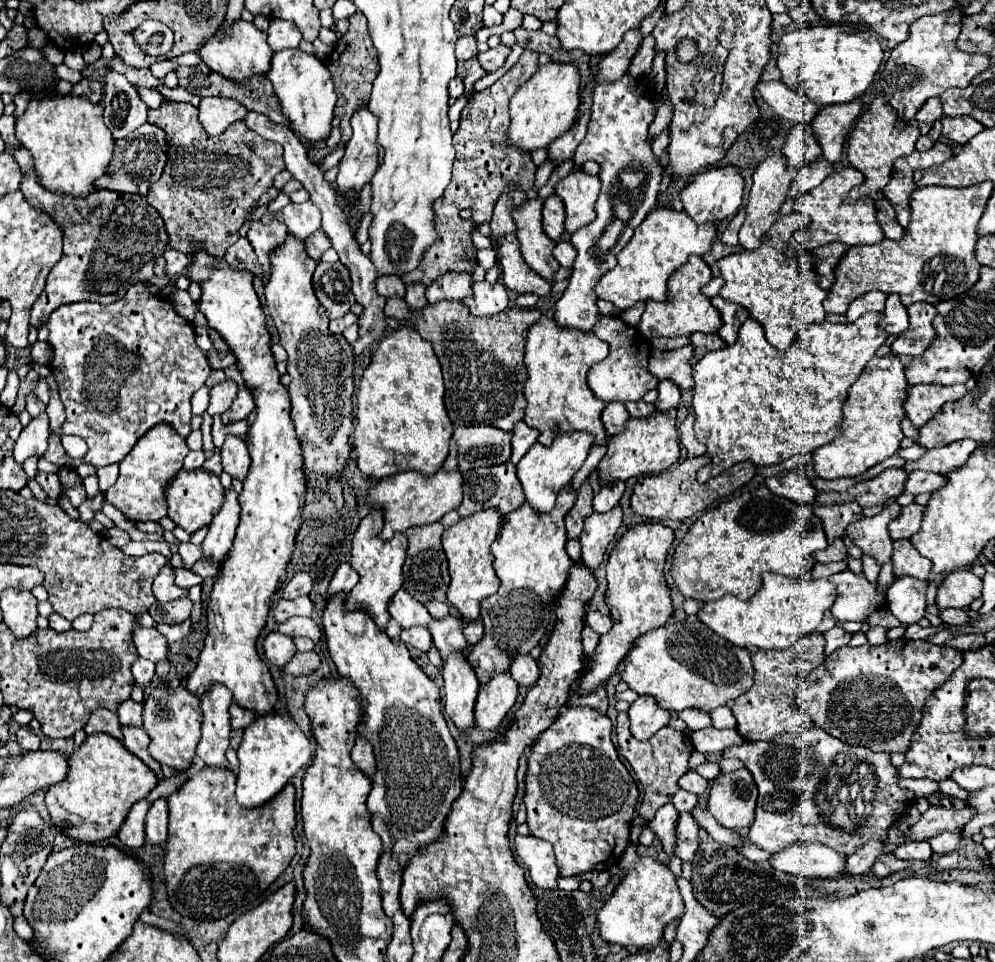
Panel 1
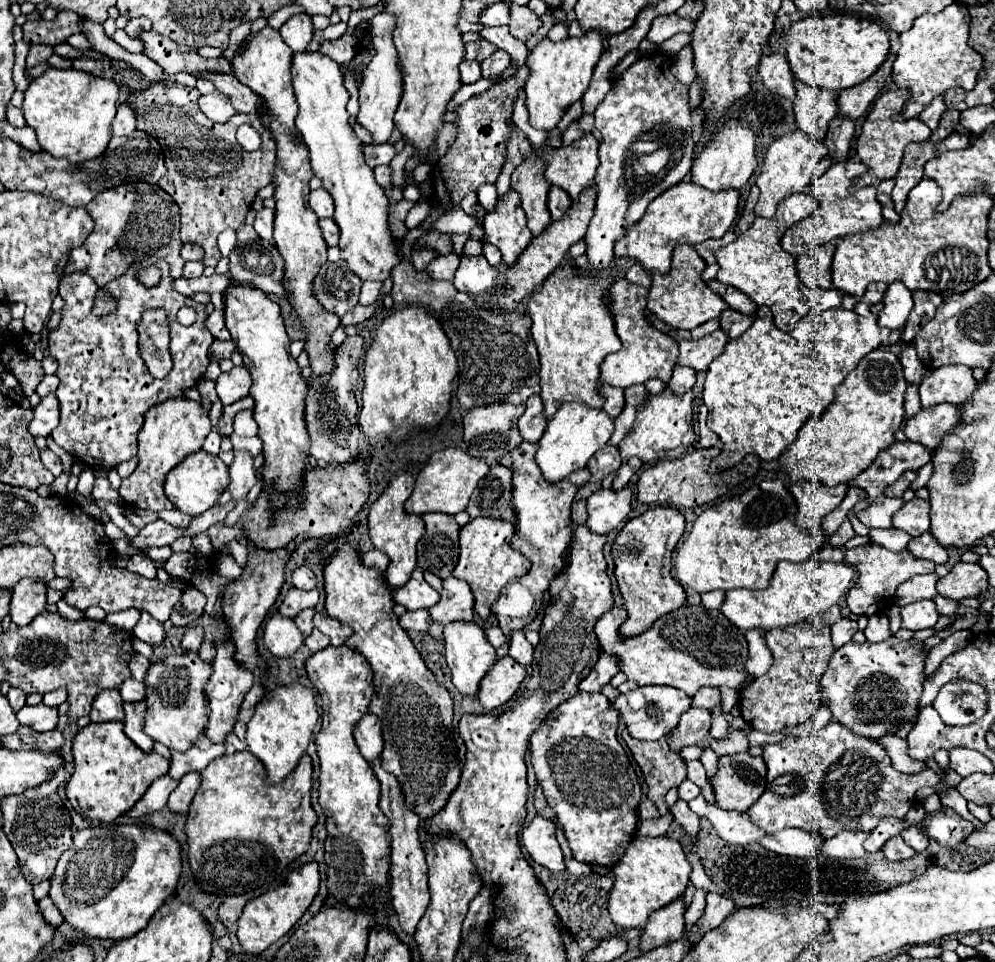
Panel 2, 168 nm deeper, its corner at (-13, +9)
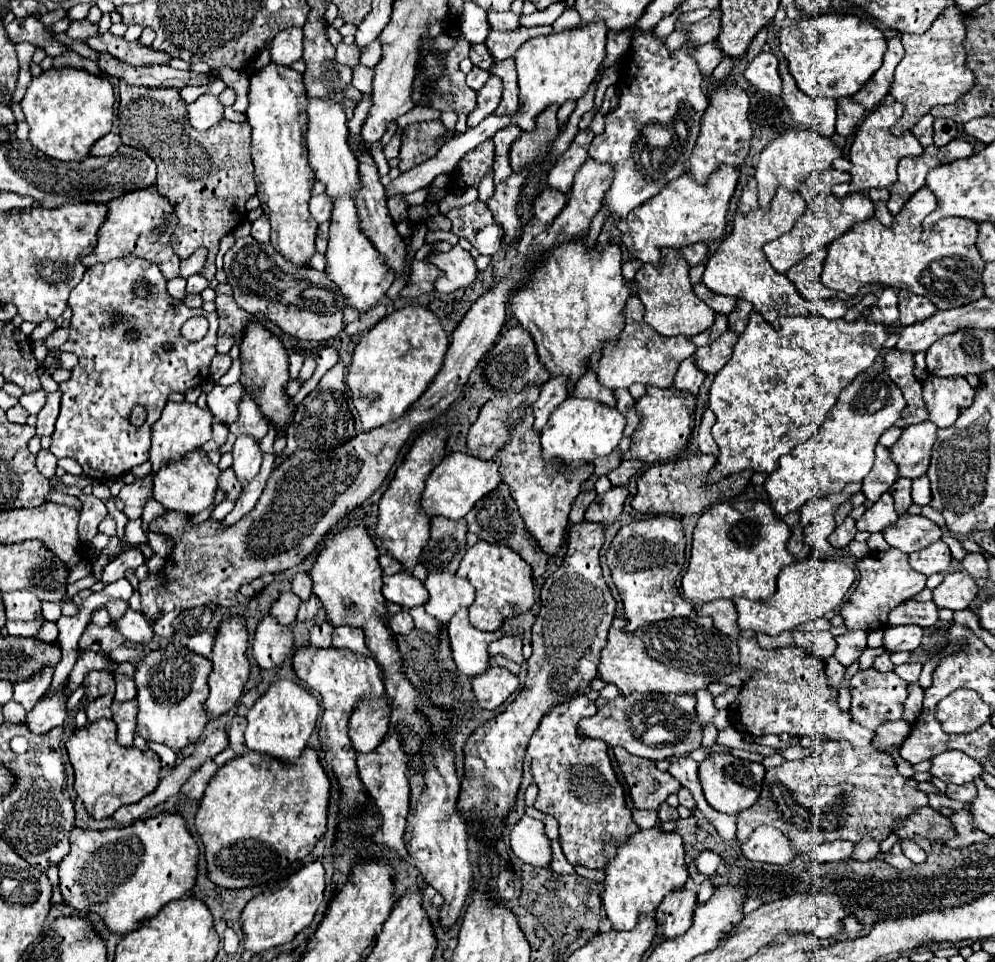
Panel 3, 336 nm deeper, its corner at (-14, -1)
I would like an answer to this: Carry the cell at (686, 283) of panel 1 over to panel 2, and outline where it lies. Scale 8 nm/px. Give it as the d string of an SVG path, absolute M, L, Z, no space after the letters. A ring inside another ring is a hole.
M681 244L679 248L675 248L673 258L671 258L671 272L669 274L661 274L661 272L651 272L651 288L649 288L649 298L647 298L647 308L665 324L669 324L671 328L683 328L683 330L691 330L701 326L707 320L719 318L723 310L727 310L727 302L721 300L721 296L717 296L703 280L701 280L701 272L705 268L705 262L701 260L701 256L695 252L693 246Z

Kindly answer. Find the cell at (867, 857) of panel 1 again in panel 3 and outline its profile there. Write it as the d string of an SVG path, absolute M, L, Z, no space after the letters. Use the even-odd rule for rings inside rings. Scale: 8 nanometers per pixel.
M836 840L836 842L824 842L824 846L816 846L812 852L812 858L816 862L840 862L846 858L852 858L856 844L848 840Z

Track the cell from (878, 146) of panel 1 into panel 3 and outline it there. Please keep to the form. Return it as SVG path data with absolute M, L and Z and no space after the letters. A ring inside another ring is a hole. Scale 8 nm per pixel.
M878 106L874 108L864 122L860 124L854 144L850 148L850 162L852 162L852 190L858 192L868 192L872 188L888 188L896 182L898 174L896 174L896 166L900 162L900 158L904 156L920 156L922 154L922 144L914 138L912 132L904 132L900 136L894 136L890 132L890 128L896 124L896 116L894 116L894 108L892 106Z

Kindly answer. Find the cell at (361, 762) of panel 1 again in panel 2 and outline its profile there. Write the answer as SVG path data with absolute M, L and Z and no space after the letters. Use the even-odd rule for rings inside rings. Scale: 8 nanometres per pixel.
M367 714L359 720L359 724L355 724L353 730L355 742L359 746L359 752L363 754L365 760L373 762L381 750L383 750L383 734L381 734L381 720L375 714Z

